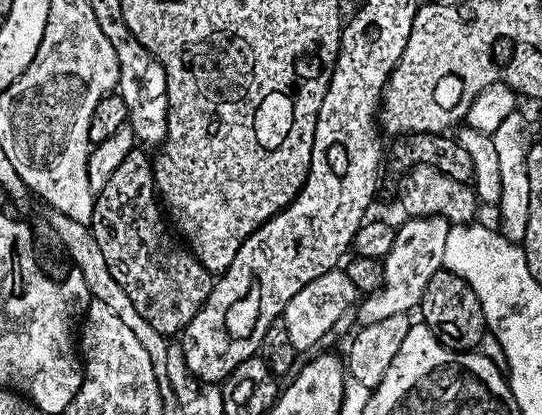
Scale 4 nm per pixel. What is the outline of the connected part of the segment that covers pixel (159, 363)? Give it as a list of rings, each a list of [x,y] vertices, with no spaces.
[[[52,212],[49,215],[48,222],[52,225],[57,240],[64,245],[65,252],[72,257],[71,265],[82,272],[88,285],[89,295],[95,301],[106,304],[106,308],[114,311],[122,320],[122,324],[126,324],[126,328],[130,328],[130,332],[134,332],[134,336],[138,336],[142,348],[146,348],[146,352],[150,352],[150,364],[154,368],[154,376],[158,380],[158,384],[162,388],[167,387],[166,360],[169,339],[161,334],[157,327],[142,320],[142,316],[138,316],[138,308],[134,308],[134,304],[130,304],[130,296],[126,296],[122,284],[118,284],[118,280],[114,280],[114,276],[110,276],[110,268],[106,268],[102,248],[98,248],[98,240],[94,240],[91,229],[83,222],[70,220],[70,216],[65,214]]]

